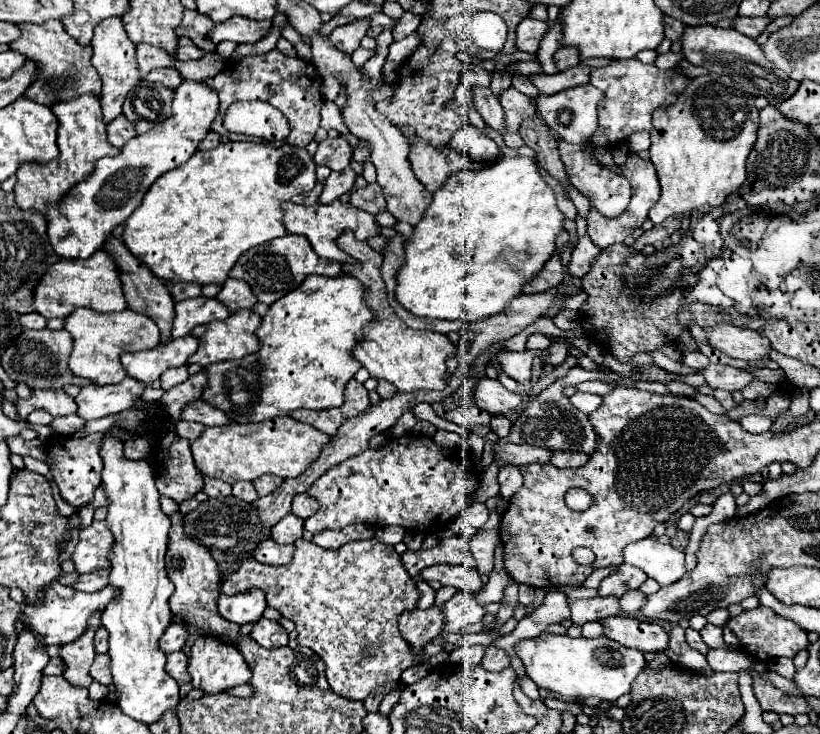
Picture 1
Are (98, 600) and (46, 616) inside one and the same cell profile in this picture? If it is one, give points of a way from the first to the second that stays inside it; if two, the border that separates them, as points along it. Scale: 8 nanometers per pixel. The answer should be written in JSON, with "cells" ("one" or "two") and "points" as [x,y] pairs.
{"cells":"one","points":[[73,609]]}

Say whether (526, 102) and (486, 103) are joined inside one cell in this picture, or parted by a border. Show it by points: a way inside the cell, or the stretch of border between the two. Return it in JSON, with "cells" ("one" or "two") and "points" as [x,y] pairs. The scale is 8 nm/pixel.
{"cells":"two","points":[[498,98],[504,112],[505,129],[502,133]]}

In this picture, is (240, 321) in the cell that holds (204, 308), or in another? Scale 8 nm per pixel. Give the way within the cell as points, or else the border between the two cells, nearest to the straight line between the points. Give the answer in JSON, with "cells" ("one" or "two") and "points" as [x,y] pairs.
{"cells":"two","points":[[191,334],[192,329],[195,329],[197,326],[206,325],[206,323],[211,323],[212,321],[227,319],[230,313]]}

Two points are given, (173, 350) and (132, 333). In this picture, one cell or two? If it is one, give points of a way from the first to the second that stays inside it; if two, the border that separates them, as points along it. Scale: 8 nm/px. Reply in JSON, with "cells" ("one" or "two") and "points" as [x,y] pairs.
{"cells":"two","points":[[127,376],[124,366],[120,363],[120,355],[125,352],[154,349],[161,342]]}

